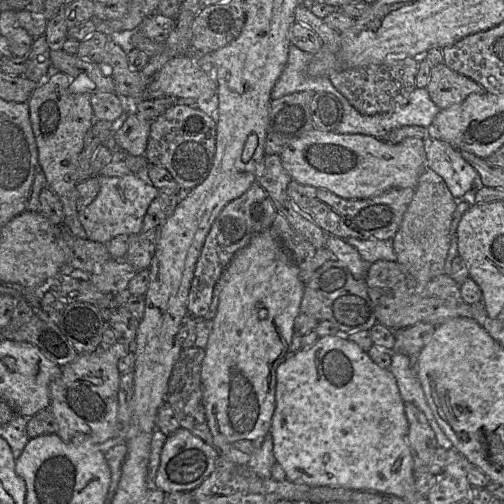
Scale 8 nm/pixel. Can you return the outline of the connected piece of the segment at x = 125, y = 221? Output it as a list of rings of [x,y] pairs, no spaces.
[[[134,174],[122,177],[100,176],[99,183],[100,190],[96,198],[78,211],[78,219],[86,232],[86,239],[108,243],[118,236],[139,234],[147,209],[158,196],[159,190],[146,179]]]

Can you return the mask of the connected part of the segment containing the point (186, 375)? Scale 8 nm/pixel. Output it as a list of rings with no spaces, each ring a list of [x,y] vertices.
[[[198,347],[182,348],[178,359],[173,365],[165,396],[165,401],[171,405],[177,415],[180,426],[189,430],[203,441],[213,446],[213,436],[206,419],[205,407],[201,389],[201,363],[204,349]]]

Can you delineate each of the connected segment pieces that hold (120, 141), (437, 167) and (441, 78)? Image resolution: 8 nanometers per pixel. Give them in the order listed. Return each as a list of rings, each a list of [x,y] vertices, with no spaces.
[[[126,112],[128,115],[114,133],[114,140],[118,147],[132,156],[143,156],[150,132],[151,122],[138,117],[135,112]]]
[[[431,135],[422,140],[426,165],[443,178],[454,198],[460,199],[466,192],[473,190],[476,186],[482,186],[478,183],[479,175],[477,171],[462,157],[459,150],[452,147],[448,142]]]
[[[444,62],[431,67],[426,89],[431,100],[440,109],[463,101],[471,93],[484,91],[480,84],[453,71]]]

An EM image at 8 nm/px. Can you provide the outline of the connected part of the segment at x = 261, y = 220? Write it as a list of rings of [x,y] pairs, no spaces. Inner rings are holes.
[[[254,183],[244,194],[229,202],[215,219],[196,263],[187,308],[193,317],[205,317],[210,310],[214,288],[238,251],[259,233],[270,229],[277,210],[268,193]]]

